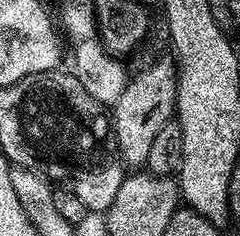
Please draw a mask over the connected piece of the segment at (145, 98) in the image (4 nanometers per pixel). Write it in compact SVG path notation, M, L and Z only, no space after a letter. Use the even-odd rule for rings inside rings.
M174 61L155 62L144 74L139 74L130 79L127 87L121 92L121 96L113 103L115 110L115 126L113 122L113 142L121 155L122 161L128 167L139 168L143 161L151 154L151 149L155 146L155 141L159 138L159 133L167 126L167 121L172 121L175 113L175 80L177 77L177 67Z

